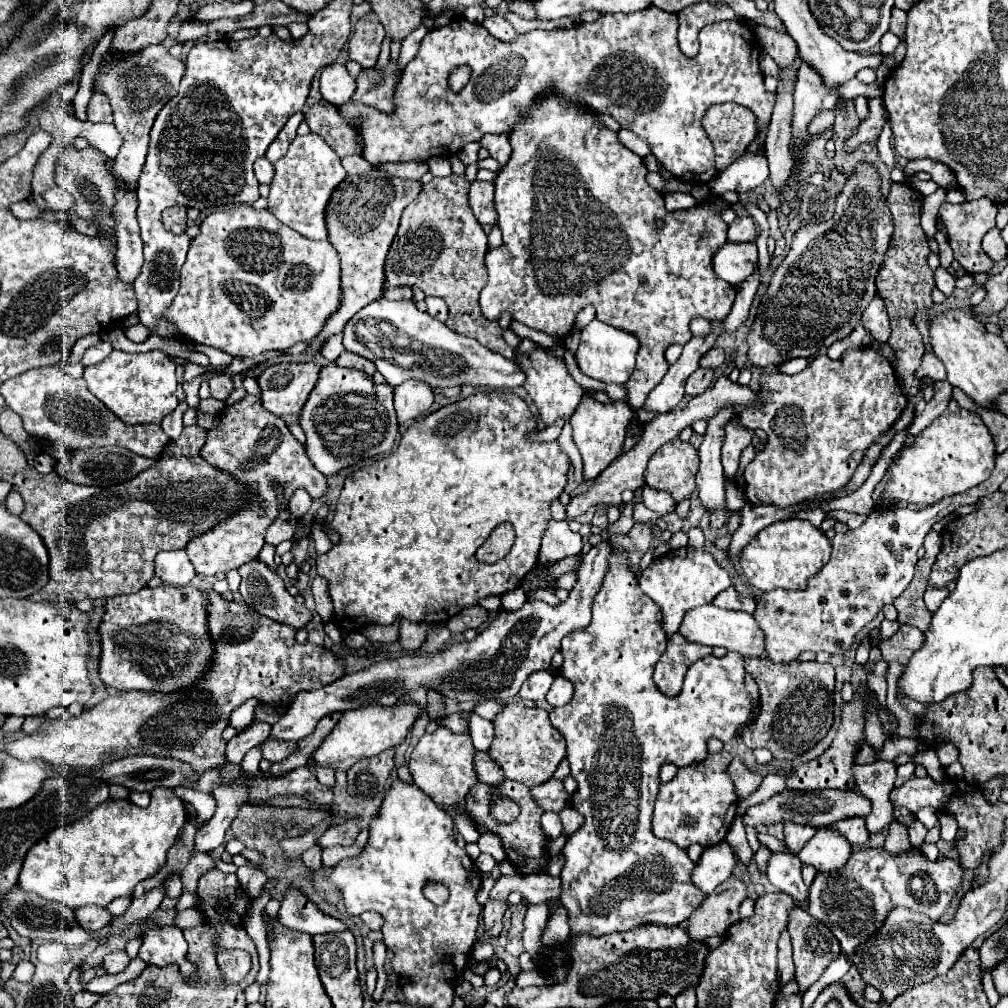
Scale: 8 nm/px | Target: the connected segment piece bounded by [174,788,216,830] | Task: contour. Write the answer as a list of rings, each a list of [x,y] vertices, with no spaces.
[[[174,788],[174,792],[176,792],[176,796],[180,796],[180,800],[186,800],[196,808],[196,818],[190,820],[196,830],[200,830],[202,824],[206,824],[214,816],[216,800],[212,798],[212,794],[190,790],[190,788]]]

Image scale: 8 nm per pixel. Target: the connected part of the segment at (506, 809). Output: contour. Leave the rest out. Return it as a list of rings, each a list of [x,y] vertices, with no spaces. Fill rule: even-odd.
[[[495,797],[492,801],[492,816],[498,822],[512,822],[520,813],[520,808],[512,800]]]

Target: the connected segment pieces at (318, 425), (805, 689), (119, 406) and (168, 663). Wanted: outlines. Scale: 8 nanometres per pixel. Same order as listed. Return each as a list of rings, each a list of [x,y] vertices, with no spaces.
[[[328,364],[300,414],[300,426],[306,432],[306,452],[314,466],[332,476],[342,468],[390,452],[398,434],[396,412],[392,406],[392,386],[376,384],[366,372]]]
[[[746,658],[746,670],[760,686],[760,716],[742,732],[748,748],[766,748],[776,760],[794,762],[804,752],[812,750],[832,726],[832,694],[834,668],[818,662],[788,662],[774,664],[766,658]]]
[[[114,350],[104,362],[84,370],[88,390],[104,402],[126,424],[160,424],[178,406],[176,364],[160,350],[146,354],[126,354]]]
[[[170,586],[142,588],[136,594],[114,596],[106,602],[106,614],[100,624],[102,636],[102,662],[100,678],[106,686],[116,690],[138,690],[138,692],[186,692],[210,670],[214,660],[214,640],[208,632],[208,596],[192,586]]]

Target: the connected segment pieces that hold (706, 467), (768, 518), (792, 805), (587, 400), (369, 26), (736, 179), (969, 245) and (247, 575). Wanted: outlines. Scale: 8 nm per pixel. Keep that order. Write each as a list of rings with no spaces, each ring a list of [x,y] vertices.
[[[720,410],[714,418],[708,420],[708,430],[704,434],[700,454],[700,470],[696,474],[698,496],[702,508],[710,512],[710,528],[722,528],[728,518],[726,508],[726,480],[720,462],[720,448],[724,440],[724,426],[728,424],[732,410]]]
[[[746,504],[742,508],[742,524],[740,528],[736,530],[730,546],[728,546],[728,562],[734,566],[734,560],[740,556],[740,552],[748,546],[748,542],[766,526],[778,522],[778,520],[786,520],[792,512],[796,510],[802,510],[802,504],[796,504],[794,508],[790,510],[782,510],[782,508],[776,508],[776,506],[750,506]]]
[[[784,790],[782,794],[772,796],[768,802],[750,806],[742,818],[744,826],[758,826],[758,824],[776,824],[776,822],[798,822],[798,824],[810,824],[816,828],[830,826],[838,820],[854,818],[854,816],[868,816],[872,812],[872,802],[856,792],[856,790]]]
[[[588,394],[582,398],[580,406],[576,408],[576,412],[570,418],[570,424],[574,430],[574,434],[572,434],[574,442],[584,460],[584,478],[586,480],[594,480],[602,470],[606,470],[608,464],[612,464],[612,460],[616,460],[616,456],[622,454],[626,430],[628,430],[628,424],[632,418],[634,418],[634,412],[622,400],[602,404],[594,396],[588,396]]]
[[[368,14],[360,18],[348,42],[350,58],[364,68],[374,68],[378,54],[380,54],[380,44],[384,40],[384,34],[386,32],[382,24],[376,20],[376,14]]]
[[[758,148],[756,152],[744,152],[734,164],[730,164],[708,184],[712,188],[712,194],[722,194],[726,190],[748,192],[760,186],[766,178],[768,178],[768,160],[764,156],[764,148]]]
[[[980,198],[980,200],[968,202],[968,204],[946,204],[944,202],[940,208],[940,216],[948,228],[948,240],[954,250],[954,258],[962,264],[962,268],[970,274],[988,272],[994,262],[984,254],[980,242],[982,242],[984,234],[996,226],[996,204],[988,198]]]
[[[260,558],[250,560],[248,564],[242,564],[238,568],[238,572],[242,576],[240,594],[242,594],[244,602],[250,608],[256,608],[256,612],[260,612],[262,616],[266,616],[270,620],[276,620],[280,624],[288,624],[288,626],[292,626],[296,630],[300,630],[310,620],[310,612],[306,610],[306,606],[296,604],[296,600],[288,594],[288,590],[284,586],[284,580],[276,574],[276,570],[268,568],[268,564],[264,564]]]

